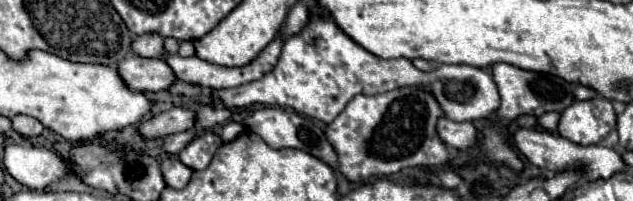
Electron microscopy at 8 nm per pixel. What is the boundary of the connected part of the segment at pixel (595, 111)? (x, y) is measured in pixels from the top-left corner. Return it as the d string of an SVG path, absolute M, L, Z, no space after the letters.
M600 96L570 104L560 118L558 134L574 144L598 144L616 128L616 112L610 100Z

